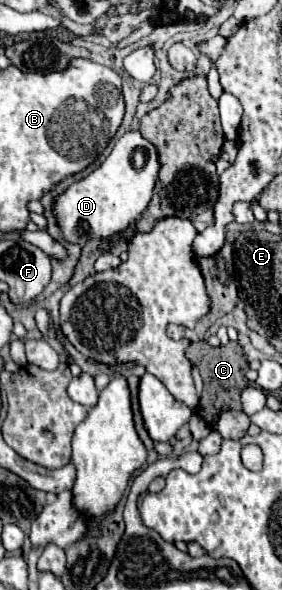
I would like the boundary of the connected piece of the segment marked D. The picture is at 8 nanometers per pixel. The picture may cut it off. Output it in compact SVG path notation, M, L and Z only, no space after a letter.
M137 130L121 136L107 160L95 172L71 184L71 188L57 198L55 216L63 228L65 240L85 244L93 238L107 238L129 228L129 224L139 220L149 206L159 170L159 154L149 140Z

